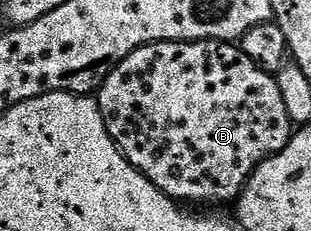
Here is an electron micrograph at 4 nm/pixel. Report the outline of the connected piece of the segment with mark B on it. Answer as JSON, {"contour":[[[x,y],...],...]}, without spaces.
{"contour":[[[155,42],[153,46],[138,48],[133,54],[113,65],[112,71],[100,85],[98,101],[102,120],[106,124],[106,132],[110,132],[114,144],[124,153],[124,159],[138,172],[142,172],[142,176],[146,176],[146,180],[150,180],[150,184],[158,187],[167,198],[180,204],[185,204],[184,202],[235,203],[240,193],[244,191],[248,177],[266,159],[280,154],[294,133],[294,124],[286,112],[286,104],[282,100],[282,92],[278,89],[275,77],[267,74],[258,64],[254,64],[254,60],[250,60],[250,56],[246,56],[246,52],[242,52],[239,45],[230,42]]]}

